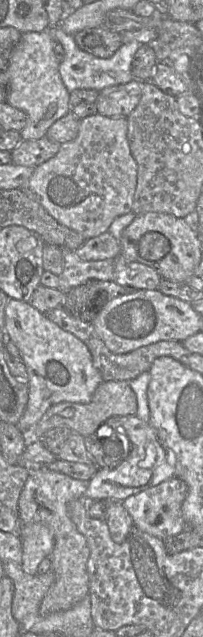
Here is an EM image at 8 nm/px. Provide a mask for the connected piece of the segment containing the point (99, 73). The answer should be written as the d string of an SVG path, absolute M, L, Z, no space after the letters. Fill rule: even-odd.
M59 26L49 28L51 28L53 38L64 49L64 58L59 63L58 69L61 79L69 92L76 89L93 89L100 92L106 87L125 84L134 79L131 72L131 63L135 53L142 45L140 42L132 41L122 44L110 58L103 59L81 50L77 46L73 35L65 33Z

